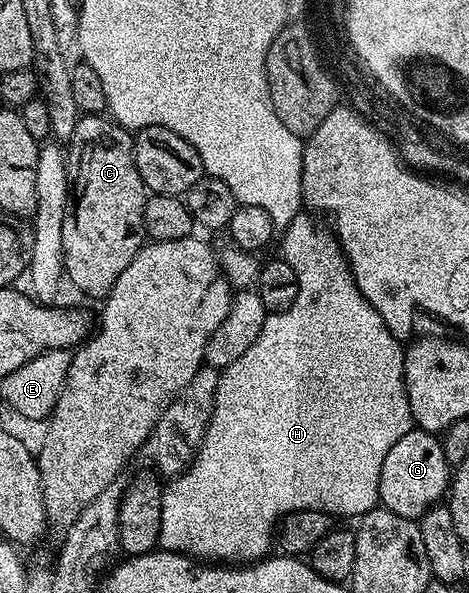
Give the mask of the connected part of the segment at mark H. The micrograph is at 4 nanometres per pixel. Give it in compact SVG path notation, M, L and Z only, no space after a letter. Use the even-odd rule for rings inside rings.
M298 215L294 221L289 224L280 234L281 237L281 253L280 256L287 262L291 263L291 267L295 267L295 275L297 276L297 294L295 295L295 303L291 303L291 307L287 307L282 313L269 313L263 323L263 331L259 331L259 339L255 339L255 343L251 343L251 348L243 351L243 355L239 355L239 359L235 359L235 363L231 363L226 369L220 370L221 378L219 379L219 387L215 395L215 403L213 404L213 414L209 420L209 431L205 435L204 441L201 442L190 466L183 473L178 473L164 486L161 498L163 499L163 523L159 523L159 545L160 548L169 549L173 553L185 553L189 557L204 559L209 563L252 563L261 560L262 557L270 556L272 545L275 545L275 530L278 528L281 518L286 517L288 513L298 513L301 509L319 509L322 511L334 511L333 509L358 509L358 514L364 515L370 513L375 508L378 508L381 496L379 495L379 471L383 471L383 459L387 459L387 451L391 451L391 447L395 447L395 443L399 443L399 439L403 439L403 435L407 435L409 429L414 428L413 416L411 415L411 407L407 399L407 391L405 390L405 349L402 342L395 336L391 335L391 331L383 323L383 319L379 319L379 311L375 311L375 307L371 307L371 303L367 303L367 299L363 299L363 295L359 291L359 287L355 283L353 273L349 270L349 263L345 260L345 255L341 251L341 244L337 242L336 236L328 228L320 229L315 222L312 221L312 216Z

